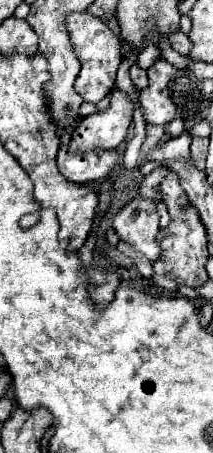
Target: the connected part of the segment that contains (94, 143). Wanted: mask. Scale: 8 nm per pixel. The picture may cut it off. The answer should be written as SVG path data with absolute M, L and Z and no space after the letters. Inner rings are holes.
M113 88L111 106L103 112L85 116L71 136L71 152L91 152L91 150L113 150L125 138L131 124L133 104L131 100Z

